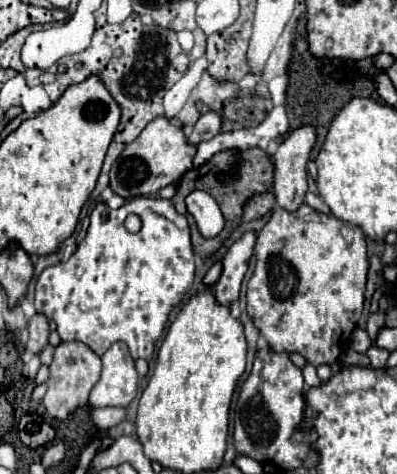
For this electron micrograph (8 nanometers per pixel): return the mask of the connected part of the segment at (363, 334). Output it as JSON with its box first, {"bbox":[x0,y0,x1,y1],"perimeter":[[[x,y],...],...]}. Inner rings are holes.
{"bbox":[351,327,372,353],"perimeter":[[[357,327],[351,335],[351,348],[359,353],[365,353],[372,345],[366,330]]]}

